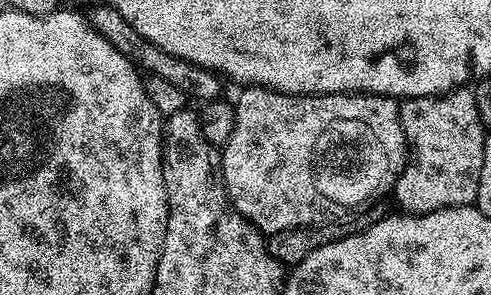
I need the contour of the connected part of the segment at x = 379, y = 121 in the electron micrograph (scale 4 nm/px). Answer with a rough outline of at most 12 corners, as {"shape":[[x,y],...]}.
{"shape":[[244,86],[221,174],[264,236],[362,208],[409,148],[390,95]]}

